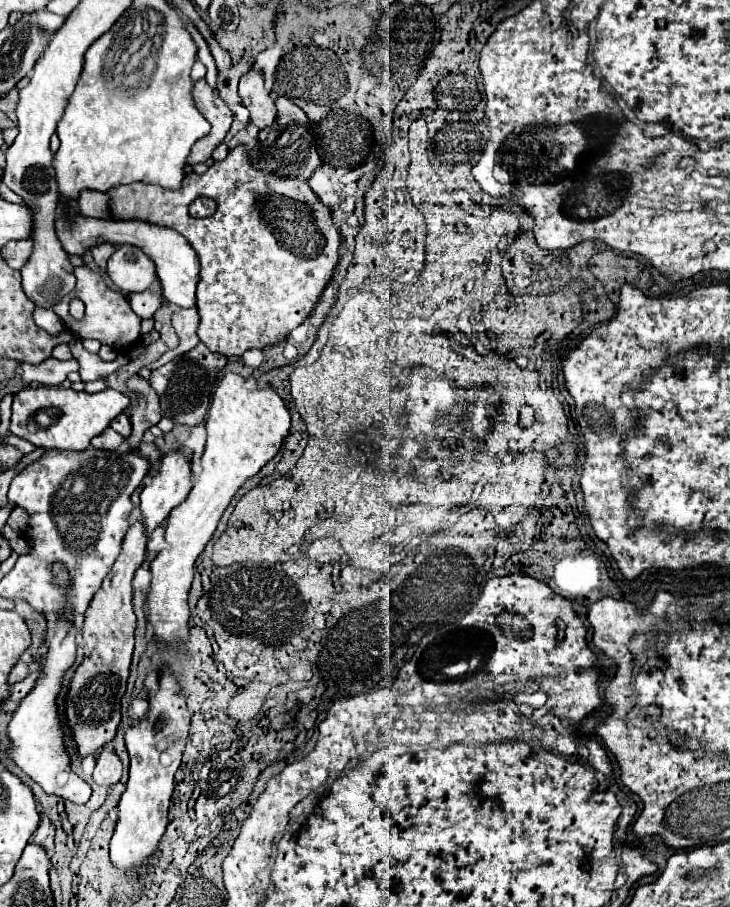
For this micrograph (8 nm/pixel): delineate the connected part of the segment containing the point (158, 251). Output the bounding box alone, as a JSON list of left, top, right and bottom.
[56,215,200,307]

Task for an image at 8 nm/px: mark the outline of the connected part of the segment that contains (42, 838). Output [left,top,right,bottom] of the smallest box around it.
[32,817,54,853]

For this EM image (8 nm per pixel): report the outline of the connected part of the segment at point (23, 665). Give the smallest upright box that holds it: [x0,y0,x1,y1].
[8,659,28,685]

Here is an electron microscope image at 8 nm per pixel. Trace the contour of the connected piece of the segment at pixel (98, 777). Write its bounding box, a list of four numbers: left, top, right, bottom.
[92,745,122,787]

